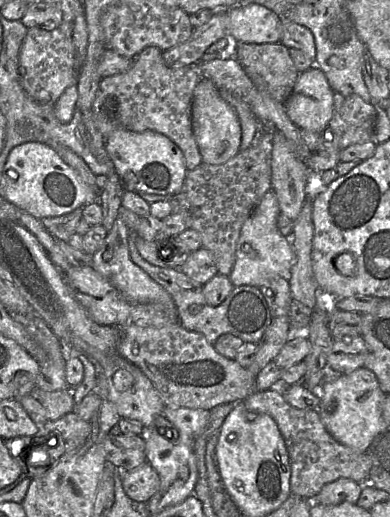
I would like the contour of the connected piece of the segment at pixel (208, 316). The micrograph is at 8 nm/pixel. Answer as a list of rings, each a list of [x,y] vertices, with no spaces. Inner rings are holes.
[[[129,230],[128,249],[131,260],[171,295],[178,310],[178,321],[183,328],[203,334],[213,346],[223,334],[233,334],[244,343],[259,344],[272,320],[271,310],[259,288],[250,285],[234,287],[220,305],[210,306],[205,301],[202,284],[180,270],[158,267],[146,261],[136,248],[134,241],[137,237],[135,231]]]

